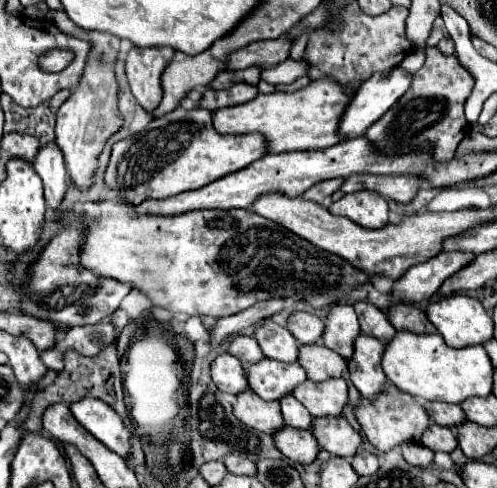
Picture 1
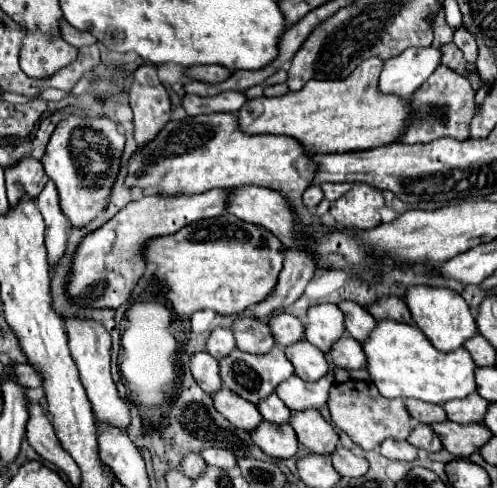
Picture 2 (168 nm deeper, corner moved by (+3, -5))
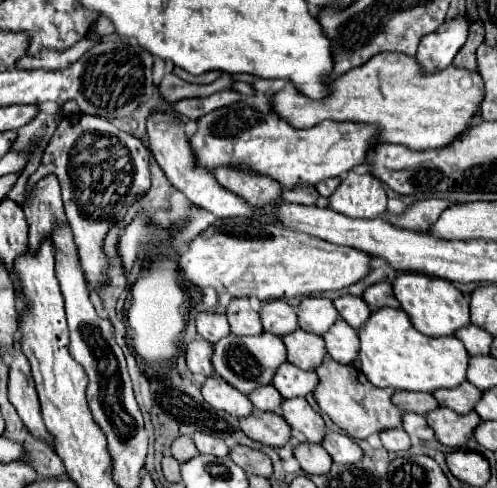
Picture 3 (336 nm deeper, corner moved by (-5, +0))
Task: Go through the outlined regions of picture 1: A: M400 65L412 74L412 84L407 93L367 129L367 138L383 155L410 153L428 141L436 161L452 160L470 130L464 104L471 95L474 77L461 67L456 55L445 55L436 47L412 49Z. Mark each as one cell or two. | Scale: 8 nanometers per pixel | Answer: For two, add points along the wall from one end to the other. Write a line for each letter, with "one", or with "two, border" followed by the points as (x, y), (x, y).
A: two, border (426, 47), (425, 59), (412, 75)

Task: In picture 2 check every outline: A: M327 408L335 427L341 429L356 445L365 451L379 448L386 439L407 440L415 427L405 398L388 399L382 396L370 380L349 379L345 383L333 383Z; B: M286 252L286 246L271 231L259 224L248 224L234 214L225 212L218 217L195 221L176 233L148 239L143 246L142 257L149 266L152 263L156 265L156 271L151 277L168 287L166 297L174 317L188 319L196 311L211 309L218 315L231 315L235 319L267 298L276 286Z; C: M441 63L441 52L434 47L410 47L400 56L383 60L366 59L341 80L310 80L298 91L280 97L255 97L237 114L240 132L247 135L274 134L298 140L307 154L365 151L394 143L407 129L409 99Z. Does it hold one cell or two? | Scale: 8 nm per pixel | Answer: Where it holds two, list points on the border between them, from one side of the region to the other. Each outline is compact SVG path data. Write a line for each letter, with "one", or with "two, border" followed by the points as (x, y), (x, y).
A: one
B: one
C: two, border (383, 60), (376, 82), (377, 89), (383, 94), (393, 94), (396, 97), (408, 100)

